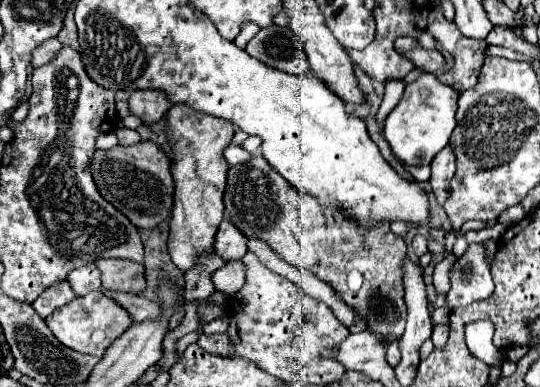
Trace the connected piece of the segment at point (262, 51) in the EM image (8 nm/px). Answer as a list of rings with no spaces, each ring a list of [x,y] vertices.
[[[264,27],[260,29],[246,45],[246,51],[262,61],[264,65],[292,73],[292,75],[306,75],[308,69],[308,57],[302,49],[302,41],[292,33],[290,27]]]

